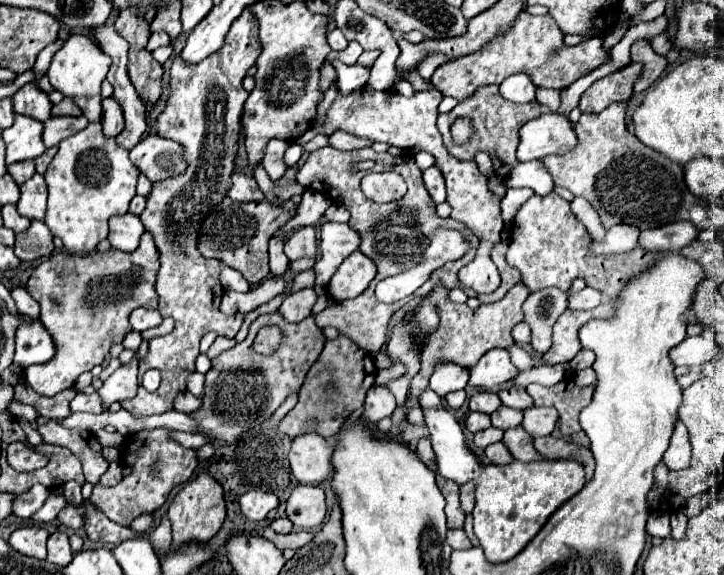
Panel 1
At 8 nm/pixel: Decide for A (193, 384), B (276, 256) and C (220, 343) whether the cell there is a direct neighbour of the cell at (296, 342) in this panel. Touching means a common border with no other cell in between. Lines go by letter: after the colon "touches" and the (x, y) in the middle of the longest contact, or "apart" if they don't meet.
A: touches (203, 385)
B: apart
C: touches (223, 351)

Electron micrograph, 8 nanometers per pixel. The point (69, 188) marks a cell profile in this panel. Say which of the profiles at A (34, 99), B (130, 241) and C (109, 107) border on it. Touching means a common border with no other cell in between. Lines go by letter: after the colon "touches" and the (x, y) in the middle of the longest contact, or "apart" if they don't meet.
A: apart
B: touches (108, 222)
C: touches (103, 132)

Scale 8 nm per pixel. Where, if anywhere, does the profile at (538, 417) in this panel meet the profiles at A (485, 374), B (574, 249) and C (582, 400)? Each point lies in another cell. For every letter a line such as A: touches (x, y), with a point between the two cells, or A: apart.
A: apart
B: apart
C: touches (555, 410)

